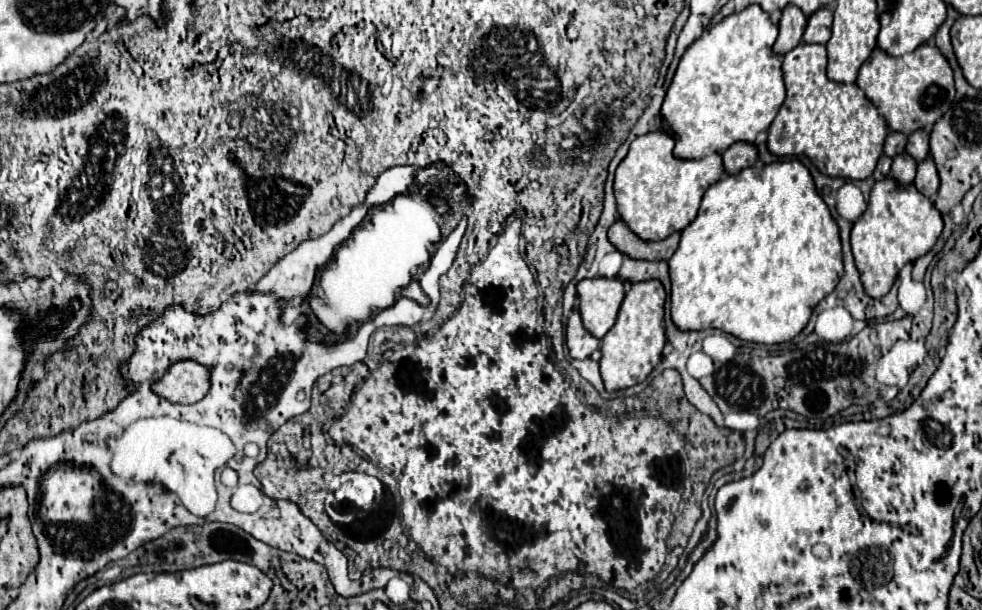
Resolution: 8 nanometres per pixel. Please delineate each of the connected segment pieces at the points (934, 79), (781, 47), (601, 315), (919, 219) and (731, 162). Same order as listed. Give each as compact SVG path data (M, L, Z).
M932 40L900 58L892 58L880 48L874 48L872 56L858 72L856 86L884 116L888 130L902 132L906 136L916 130L930 128L936 120L940 120L940 116L944 116L944 112L952 106L956 94L952 70Z
M786 6L782 10L782 18L778 22L778 38L772 46L772 52L784 56L786 52L794 50L802 42L802 34L806 28L806 16L796 6Z
M586 278L576 284L576 296L580 300L578 312L580 312L584 328L600 340L616 322L620 304L624 300L624 284L618 278L610 278L610 280L608 278L590 278L590 280Z
M892 178L874 184L866 212L854 222L850 232L850 246L854 264L860 272L864 292L870 298L882 298L892 288L900 268L924 256L942 232L942 216L934 204L924 198L914 184L900 186Z
M736 142L722 154L722 164L728 174L740 172L740 168L750 168L756 164L756 160L758 160L756 146L746 142Z

